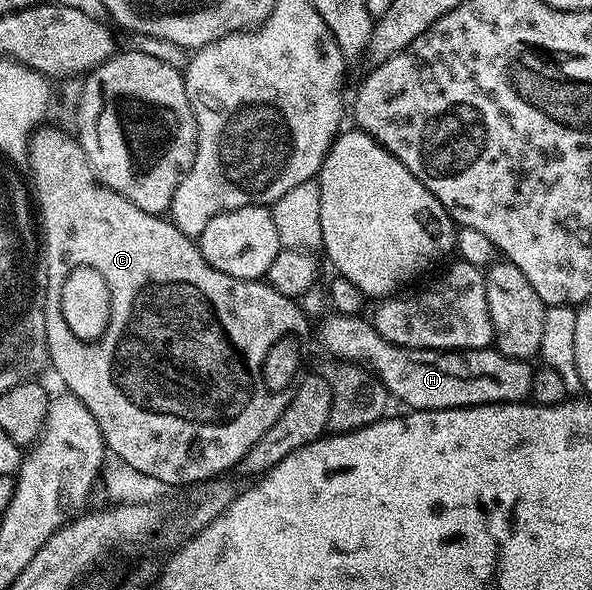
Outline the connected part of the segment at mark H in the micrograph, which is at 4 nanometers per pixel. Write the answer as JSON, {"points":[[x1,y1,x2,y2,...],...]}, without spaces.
{"points":[[330,312,322,320,322,327,319,330,317,327,316,338,322,341,323,348,332,357,339,358,337,360,339,363,366,367,374,377,382,381,383,388,393,401,395,398,396,401,403,402,411,411,459,410,465,406,491,406,497,402,525,402,530,398,535,367,521,358,505,358,496,348,443,351,408,348,384,340,384,336,380,336,373,321,366,316]]}

